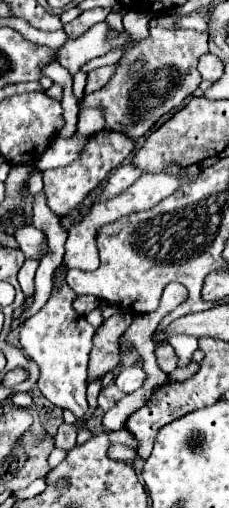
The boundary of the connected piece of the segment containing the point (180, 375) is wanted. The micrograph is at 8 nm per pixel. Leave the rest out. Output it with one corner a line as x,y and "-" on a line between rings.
190,363
190,365
184,367
184,369
172,371
172,373
170,373
170,381
186,381
186,379
190,379
198,369
200,369
200,363

